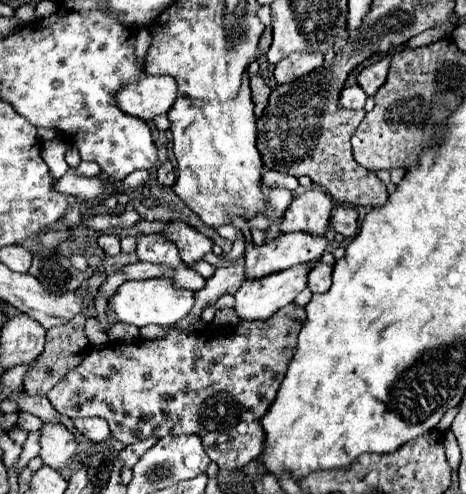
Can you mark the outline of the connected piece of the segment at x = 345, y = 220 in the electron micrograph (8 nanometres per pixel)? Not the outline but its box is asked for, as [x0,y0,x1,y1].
[332,206,358,238]

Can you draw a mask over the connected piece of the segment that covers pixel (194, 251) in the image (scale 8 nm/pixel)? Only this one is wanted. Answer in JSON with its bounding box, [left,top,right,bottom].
[160,220,212,266]

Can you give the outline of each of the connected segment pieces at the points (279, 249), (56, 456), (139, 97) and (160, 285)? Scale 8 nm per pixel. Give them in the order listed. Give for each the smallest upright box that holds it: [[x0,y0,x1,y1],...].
[[246,232,328,278],[40,424,78,470],[118,74,176,120],[112,278,194,328]]

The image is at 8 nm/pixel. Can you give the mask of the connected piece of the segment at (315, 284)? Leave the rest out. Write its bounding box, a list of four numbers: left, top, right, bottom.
[308,262,332,292]

